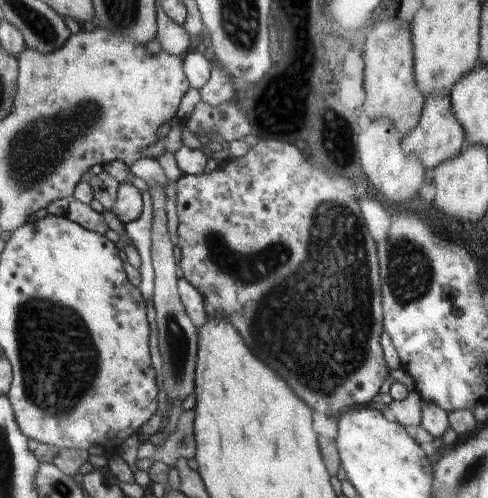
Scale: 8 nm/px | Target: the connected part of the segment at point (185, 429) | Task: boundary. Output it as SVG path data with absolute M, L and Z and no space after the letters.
M194 409L186 410L179 418L176 430L162 446L153 447L146 441L138 447L137 458L150 458L150 460L164 462L170 467L174 467L179 458L186 460L194 458L197 450L193 431L195 417Z

